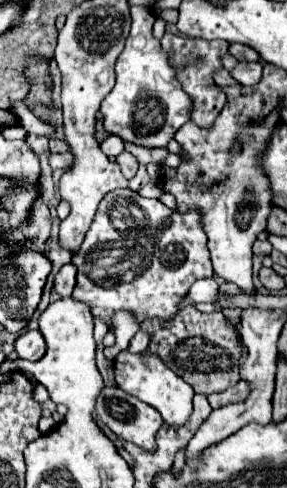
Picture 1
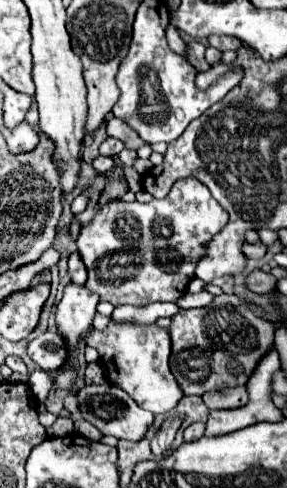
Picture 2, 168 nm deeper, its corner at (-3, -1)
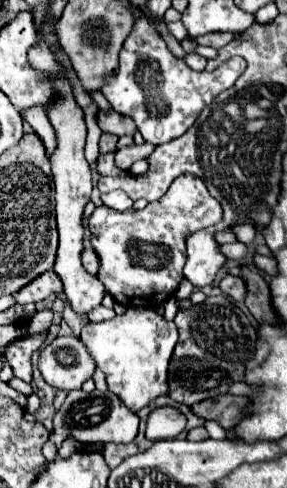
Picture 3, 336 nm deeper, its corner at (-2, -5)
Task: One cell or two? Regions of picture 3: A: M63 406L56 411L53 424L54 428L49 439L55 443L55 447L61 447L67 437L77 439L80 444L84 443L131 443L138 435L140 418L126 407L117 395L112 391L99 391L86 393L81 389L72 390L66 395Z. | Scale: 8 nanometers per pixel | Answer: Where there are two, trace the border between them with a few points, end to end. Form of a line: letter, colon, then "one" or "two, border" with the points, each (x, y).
A: one

